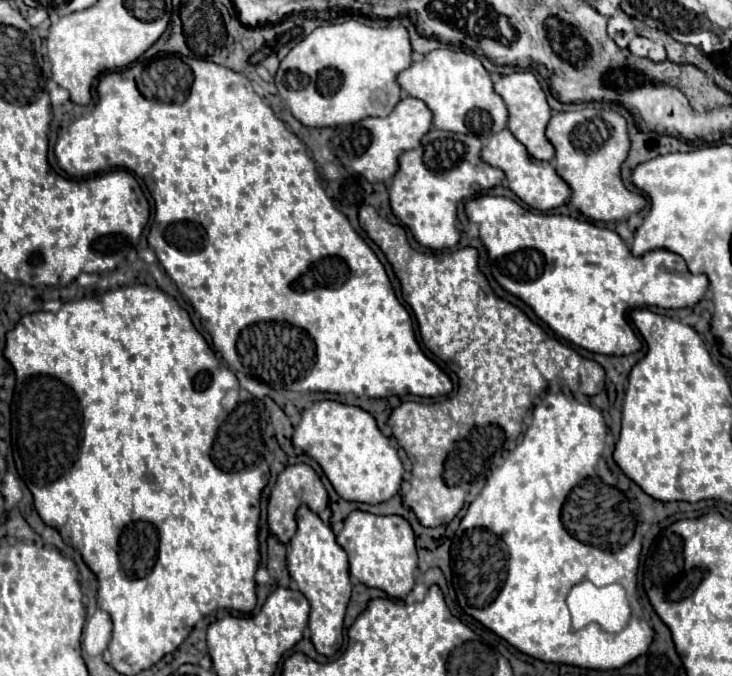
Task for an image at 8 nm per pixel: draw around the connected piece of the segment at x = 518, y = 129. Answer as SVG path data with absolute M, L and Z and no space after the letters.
M523 70L511 75L501 77L499 81L495 81L495 93L503 97L507 111L509 111L509 131L519 139L519 143L525 145L527 153L535 159L541 161L551 161L553 159L553 147L551 143L545 139L545 125L551 117L551 109L547 105L547 97L537 81L537 77L531 71Z

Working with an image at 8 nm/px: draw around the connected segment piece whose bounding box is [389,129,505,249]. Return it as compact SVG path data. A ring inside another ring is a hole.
M431 129L419 143L419 147L405 151L397 163L399 169L389 185L389 205L393 215L411 231L413 239L429 249L447 249L457 245L459 241L459 231L455 227L457 221L457 205L461 199L477 195L483 189L491 189L501 185L501 181L505 179L505 173L497 167L491 167L487 163L481 161L479 157L481 151L481 141L479 137L473 135L461 135L461 133L451 133L451 131L439 131L439 129Z

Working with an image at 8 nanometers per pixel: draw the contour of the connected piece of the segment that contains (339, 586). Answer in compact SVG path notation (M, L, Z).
M301 505L297 511L297 533L289 541L289 573L297 581L299 591L311 605L309 629L311 641L321 655L333 655L343 645L343 619L351 597L351 579L347 553L335 543L335 535L309 507Z

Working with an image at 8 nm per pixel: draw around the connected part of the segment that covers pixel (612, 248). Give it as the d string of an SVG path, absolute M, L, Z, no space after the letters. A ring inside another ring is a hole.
M479 195L465 203L465 215L479 225L479 239L485 247L489 271L493 279L511 295L519 297L533 313L547 323L559 337L577 347L603 355L629 355L641 349L633 327L629 325L629 311L637 307L663 307L681 309L693 307L707 291L709 281L705 275L689 273L685 261L667 251L655 249L641 257L633 257L627 245L611 229L595 227L571 219L567 215L531 213L517 201L495 195Z

